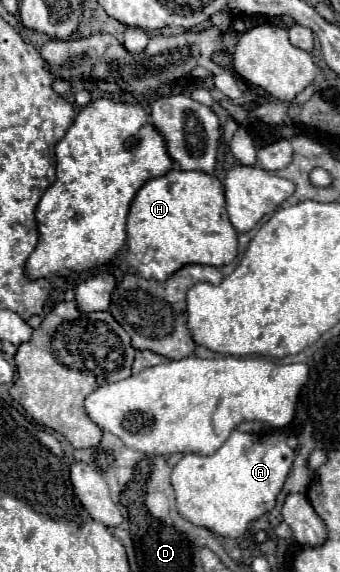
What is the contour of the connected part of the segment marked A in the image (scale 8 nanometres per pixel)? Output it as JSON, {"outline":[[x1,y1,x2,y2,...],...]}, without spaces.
{"outline":[[233,430,229,440,213,456,185,454,173,468,171,484,181,516,205,526,219,536,239,538,251,520,273,510,291,468,295,452,287,446,285,434,249,434]]}

